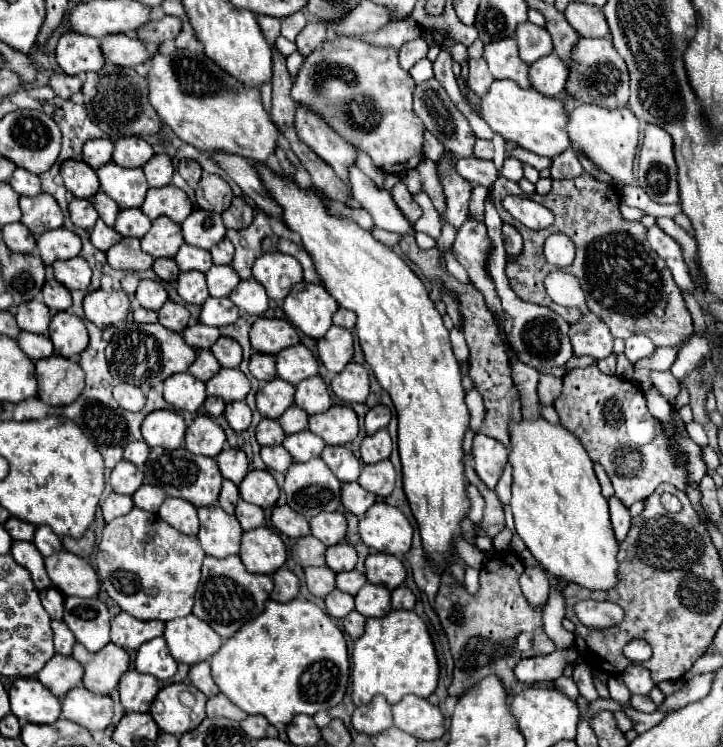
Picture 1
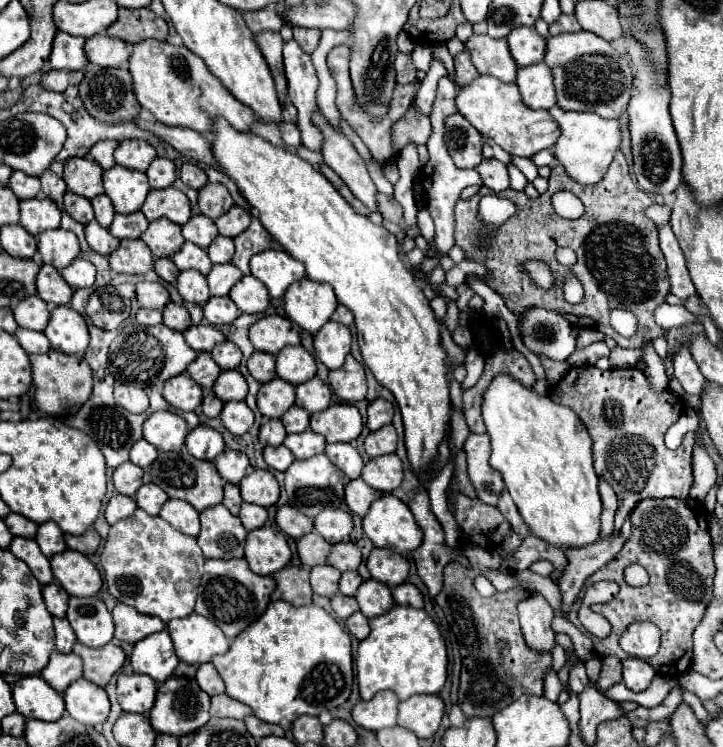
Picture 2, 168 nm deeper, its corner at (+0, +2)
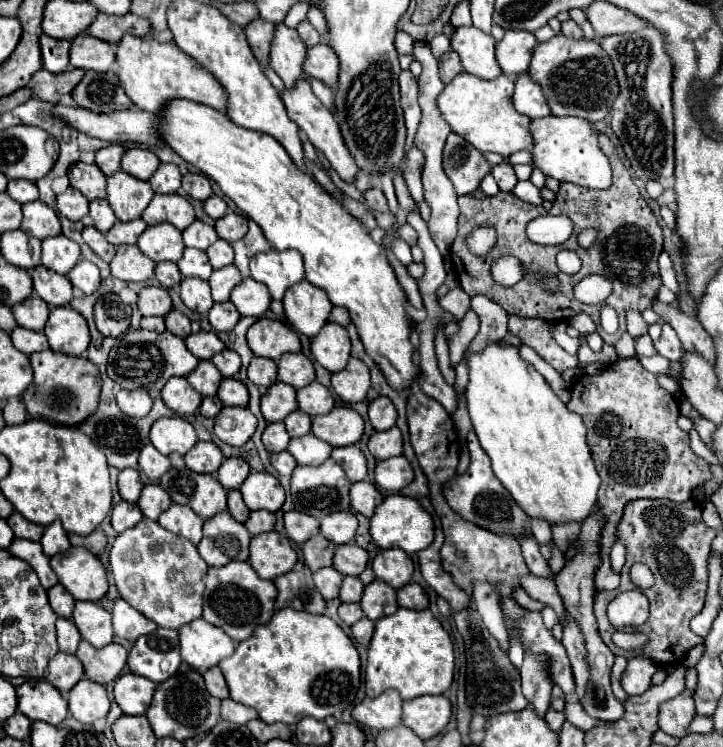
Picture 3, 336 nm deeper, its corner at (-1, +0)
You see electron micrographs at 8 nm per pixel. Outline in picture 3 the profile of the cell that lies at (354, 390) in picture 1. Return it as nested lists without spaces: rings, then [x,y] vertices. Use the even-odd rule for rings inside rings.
[[[350,358],[344,370],[332,374],[332,388],[346,402],[362,402],[370,388],[368,366],[358,358]]]

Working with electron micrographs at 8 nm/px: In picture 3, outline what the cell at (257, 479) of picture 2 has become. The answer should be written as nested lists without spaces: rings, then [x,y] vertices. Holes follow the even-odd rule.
[[[252,472],[242,488],[240,488],[244,502],[250,510],[268,510],[268,512],[276,512],[282,508],[284,504],[284,488],[278,482],[278,478],[274,478],[268,472]]]

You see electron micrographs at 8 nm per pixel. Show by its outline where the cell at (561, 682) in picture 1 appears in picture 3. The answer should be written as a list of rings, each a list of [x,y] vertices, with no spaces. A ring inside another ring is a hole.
[[[568,700],[566,706],[564,706],[564,716],[568,722],[572,722],[574,726],[580,726],[582,730],[590,730],[596,722],[600,720],[592,720],[584,710],[582,710],[582,704],[578,700]]]

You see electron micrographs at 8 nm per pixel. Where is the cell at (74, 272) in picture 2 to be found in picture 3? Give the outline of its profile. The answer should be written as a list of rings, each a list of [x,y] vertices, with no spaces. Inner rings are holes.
[[[78,262],[70,272],[68,272],[68,278],[72,282],[72,286],[80,288],[84,294],[92,294],[98,290],[100,286],[100,274],[98,274],[98,268],[96,264],[92,262]]]

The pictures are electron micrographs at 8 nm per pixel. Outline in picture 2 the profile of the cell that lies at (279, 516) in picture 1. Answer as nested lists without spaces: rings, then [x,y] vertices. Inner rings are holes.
[[[281,506],[279,512],[277,512],[277,524],[279,528],[291,536],[291,538],[301,538],[307,534],[307,526],[309,526],[309,532],[313,530],[313,520],[307,518],[303,512],[299,512],[297,508],[291,508],[291,506]]]

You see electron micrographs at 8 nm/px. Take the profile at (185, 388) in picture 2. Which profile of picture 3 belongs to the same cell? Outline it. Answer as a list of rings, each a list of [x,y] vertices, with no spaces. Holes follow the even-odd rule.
[[[170,378],[166,386],[162,388],[162,400],[170,410],[174,410],[180,416],[190,416],[198,410],[202,396],[188,386],[186,378]]]

